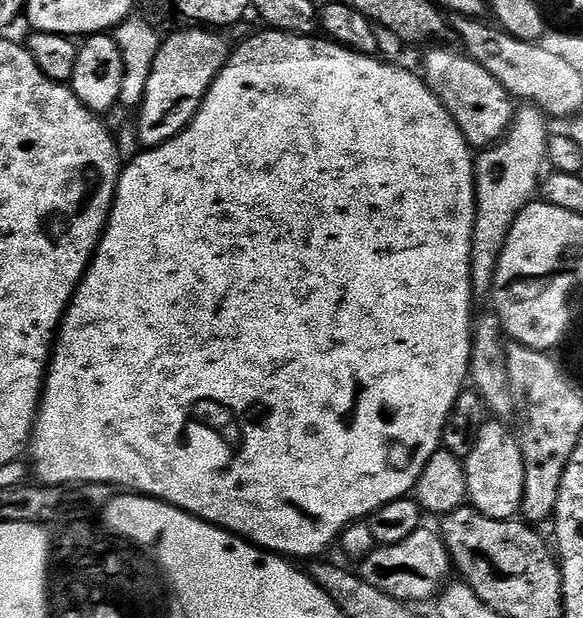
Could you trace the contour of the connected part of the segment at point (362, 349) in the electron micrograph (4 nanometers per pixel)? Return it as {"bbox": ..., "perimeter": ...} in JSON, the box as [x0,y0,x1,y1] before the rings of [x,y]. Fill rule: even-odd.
{"bbox":[30,30,475,558],"perimeter":[[[262,30],[251,36],[239,49],[232,51],[227,65],[217,74],[213,86],[207,91],[202,106],[191,119],[184,132],[178,132],[172,140],[160,148],[140,151],[140,156],[119,174],[119,188],[115,192],[115,204],[107,220],[107,229],[99,239],[95,257],[87,265],[83,283],[75,291],[75,297],[67,306],[63,323],[59,325],[51,363],[47,369],[47,379],[43,386],[43,398],[39,402],[39,414],[35,418],[35,429],[31,431],[30,467],[38,483],[44,486],[64,486],[63,484],[116,484],[119,490],[130,490],[135,494],[150,496],[180,508],[182,512],[216,524],[226,532],[234,532],[268,552],[284,558],[311,556],[319,558],[330,544],[334,545],[345,529],[353,523],[370,518],[379,508],[394,500],[410,497],[415,491],[415,483],[425,470],[425,462],[440,451],[443,442],[445,422],[453,410],[453,402],[465,390],[471,367],[471,343],[473,313],[471,314],[471,243],[475,225],[475,160],[473,149],[461,134],[457,122],[445,110],[438,96],[431,93],[422,75],[406,72],[395,64],[386,64],[375,56],[366,56],[336,44],[326,38],[314,36],[294,36],[292,32]]]}

